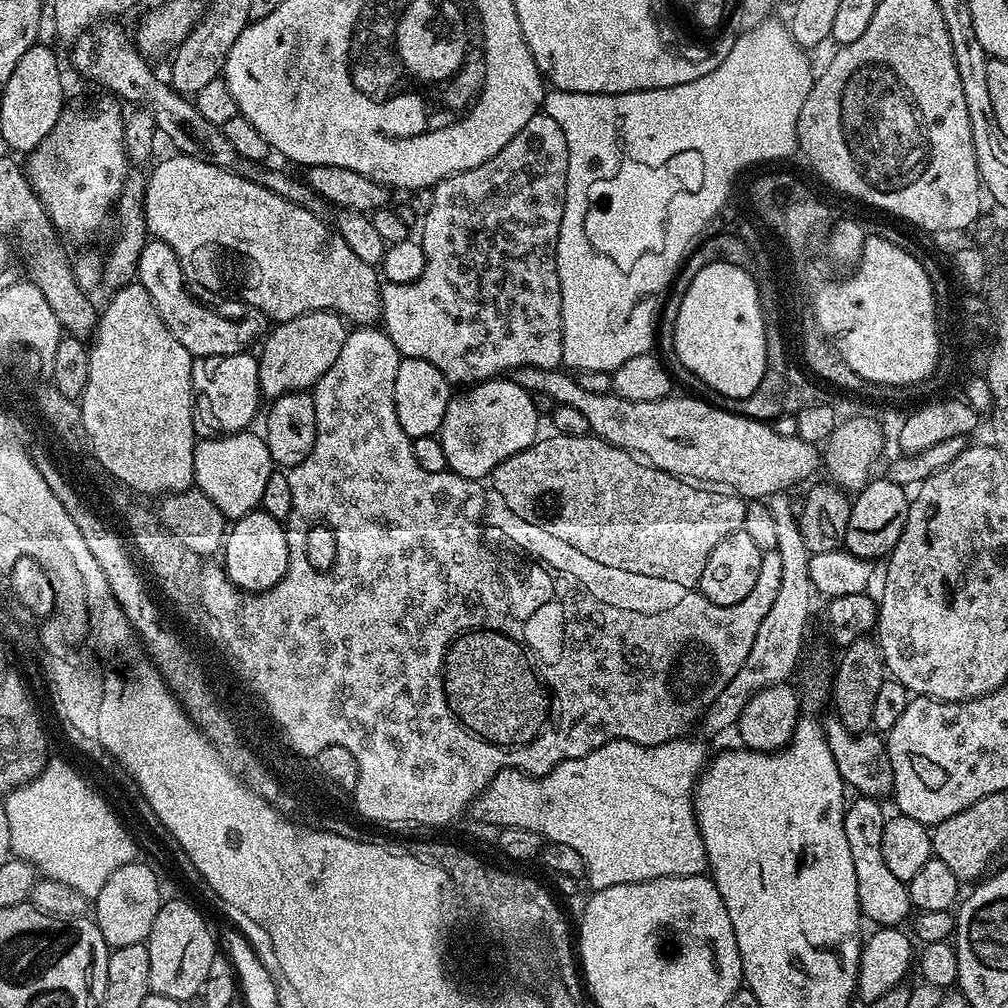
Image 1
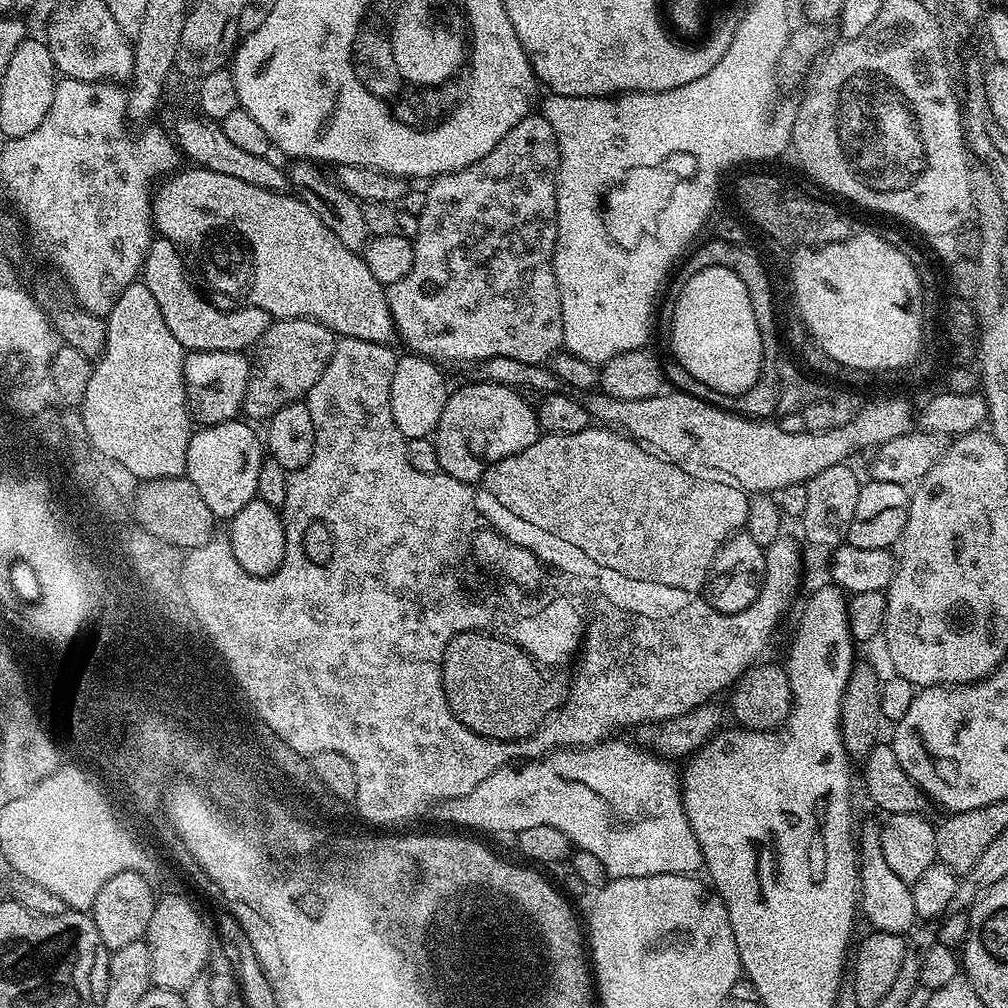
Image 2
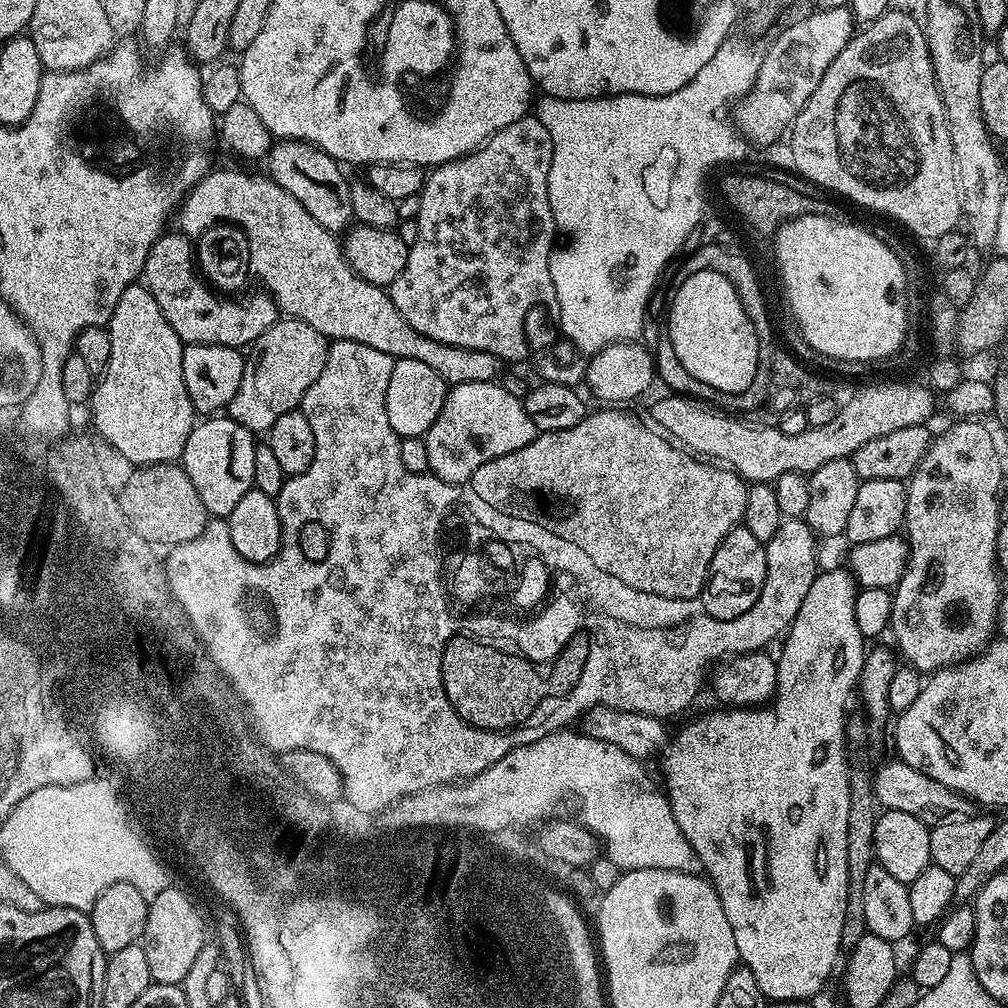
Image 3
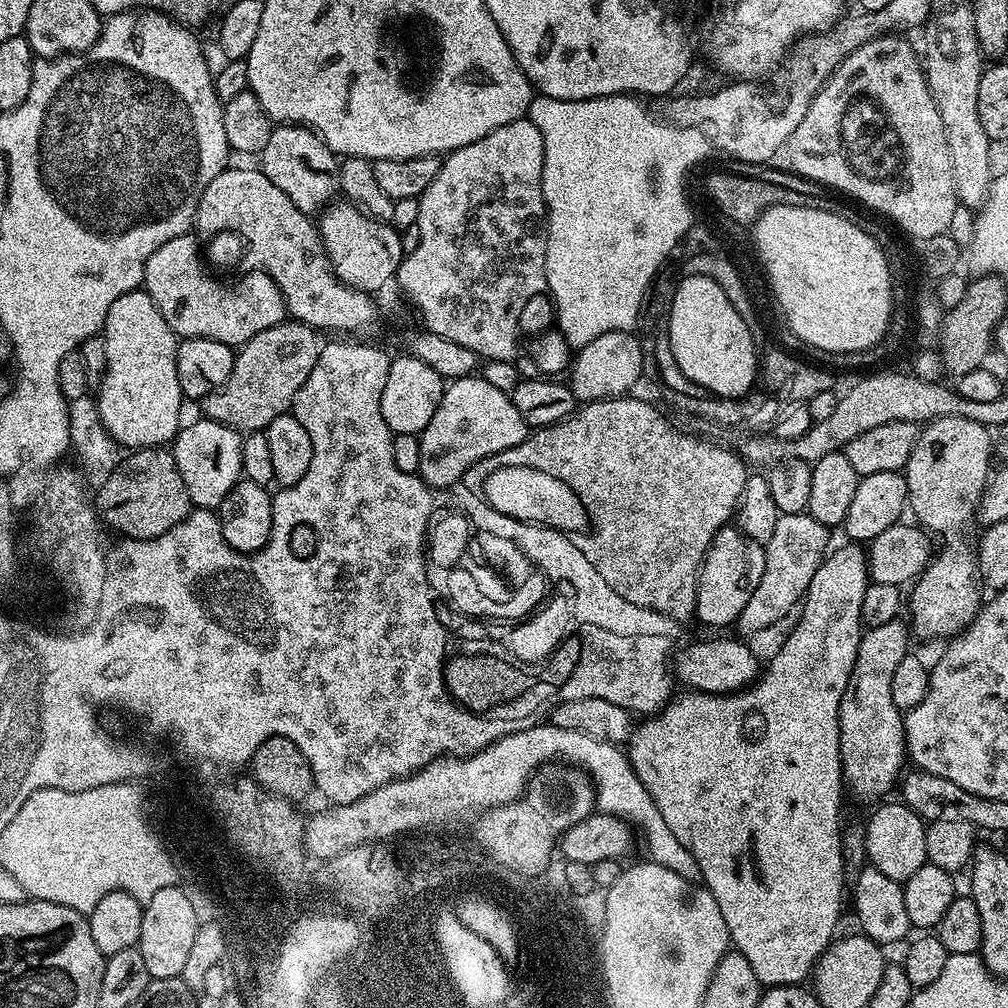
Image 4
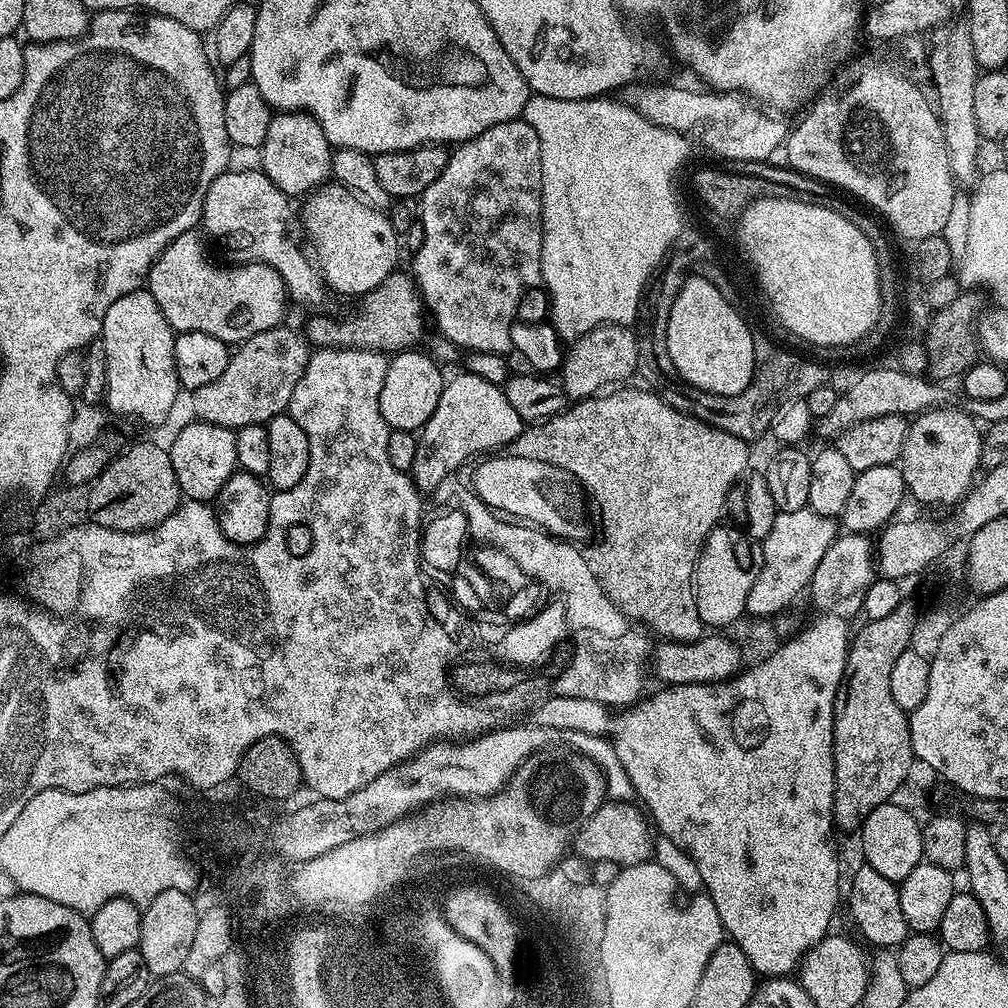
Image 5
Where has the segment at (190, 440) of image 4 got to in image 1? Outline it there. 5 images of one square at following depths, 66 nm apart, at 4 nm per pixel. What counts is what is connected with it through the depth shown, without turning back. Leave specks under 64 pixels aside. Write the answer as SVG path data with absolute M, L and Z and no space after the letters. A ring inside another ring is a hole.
M252 430L229 432L201 439L194 450L194 474L192 479L195 487L202 494L206 494L206 498L210 498L214 502L214 506L218 506L218 510L222 510L224 517L232 522L240 520L246 514L260 508L262 493L266 490L266 481L273 471L274 465L268 444L263 435L256 433L255 436Z

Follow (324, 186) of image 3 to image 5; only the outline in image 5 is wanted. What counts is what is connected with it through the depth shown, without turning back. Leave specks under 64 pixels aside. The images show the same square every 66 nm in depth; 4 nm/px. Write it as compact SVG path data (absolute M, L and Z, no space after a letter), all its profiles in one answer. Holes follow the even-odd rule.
M282 110L275 113L269 129L266 130L266 141L263 143L260 152L262 156L261 171L265 172L267 177L289 196L305 195L313 188L319 187L331 173L332 145L325 138L325 131L322 130L322 126L317 122L316 117L306 110Z

